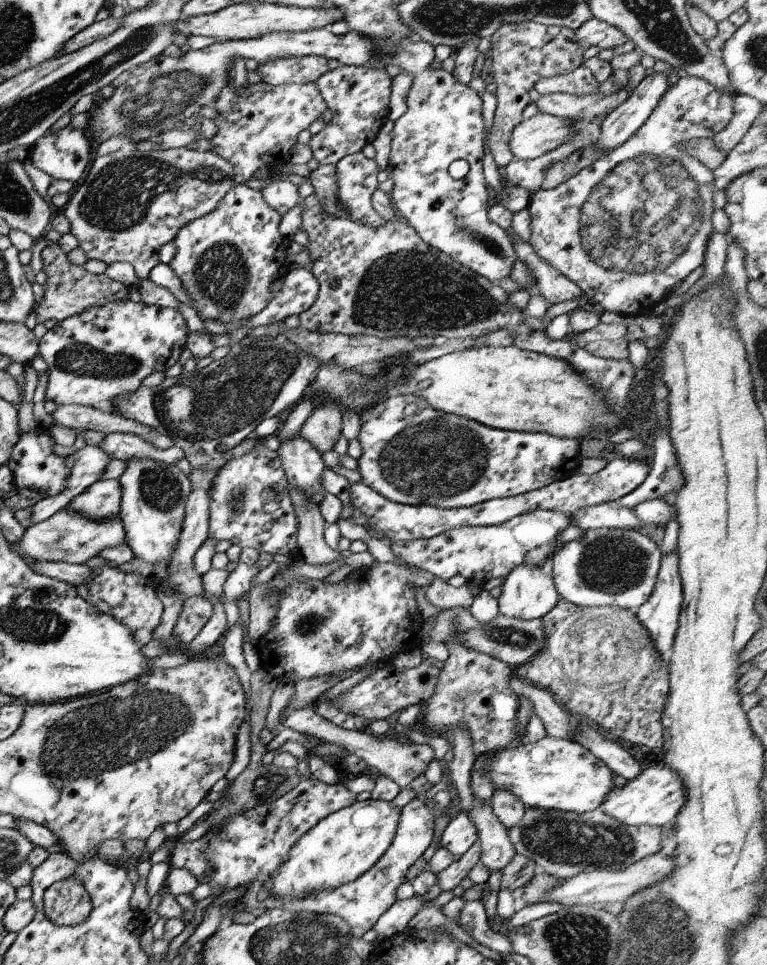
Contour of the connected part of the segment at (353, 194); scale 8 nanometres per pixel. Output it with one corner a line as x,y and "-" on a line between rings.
359,151
340,158
334,167
337,204
346,209
349,220
373,228
385,223
370,203
380,171
374,159
367,159

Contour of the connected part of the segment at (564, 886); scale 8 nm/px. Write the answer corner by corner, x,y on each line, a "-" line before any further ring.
673,824
665,825
660,828
660,847
656,853
640,858
635,864
626,866
621,870
612,871
591,871
580,872
574,877
568,877
548,891
542,902
561,902
567,907
573,905
589,905
598,907
606,902
624,902
633,893
652,887
655,883
660,883
676,867
672,861
672,854
676,845
674,841

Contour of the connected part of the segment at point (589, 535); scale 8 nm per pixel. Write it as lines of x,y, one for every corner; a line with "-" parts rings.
587,529
578,539
559,544
550,554
551,578
559,598
584,607
615,605
636,610
653,590
660,550
637,529

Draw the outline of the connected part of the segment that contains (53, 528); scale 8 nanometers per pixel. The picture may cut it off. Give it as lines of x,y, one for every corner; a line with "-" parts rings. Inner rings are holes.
61,509
49,518
27,527
18,538
16,546
11,543
8,547
11,552
19,554
27,563
32,559
81,565
85,560
98,555
102,548
119,543
124,543
124,528
118,514
112,519
95,522
94,519
88,519
85,515

